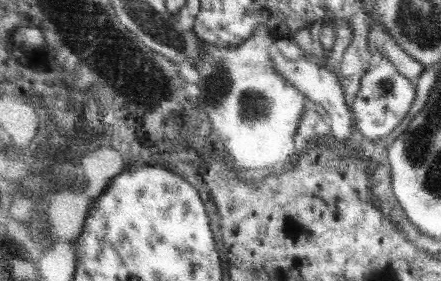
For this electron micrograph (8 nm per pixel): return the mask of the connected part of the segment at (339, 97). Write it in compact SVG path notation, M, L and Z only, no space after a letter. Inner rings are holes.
M271 45L269 51L271 52L270 56L273 67L287 80L287 83L290 83L302 94L305 94L310 101L321 104L322 108L327 112L327 115L330 116L330 136L336 140L335 144L348 147L351 138L350 126L352 126L352 110L348 108L348 105L346 104L343 88L337 73L322 68L317 64L316 59L308 60L305 57L299 58L298 60L286 60L273 45ZM344 142L346 142L346 144L344 144Z

